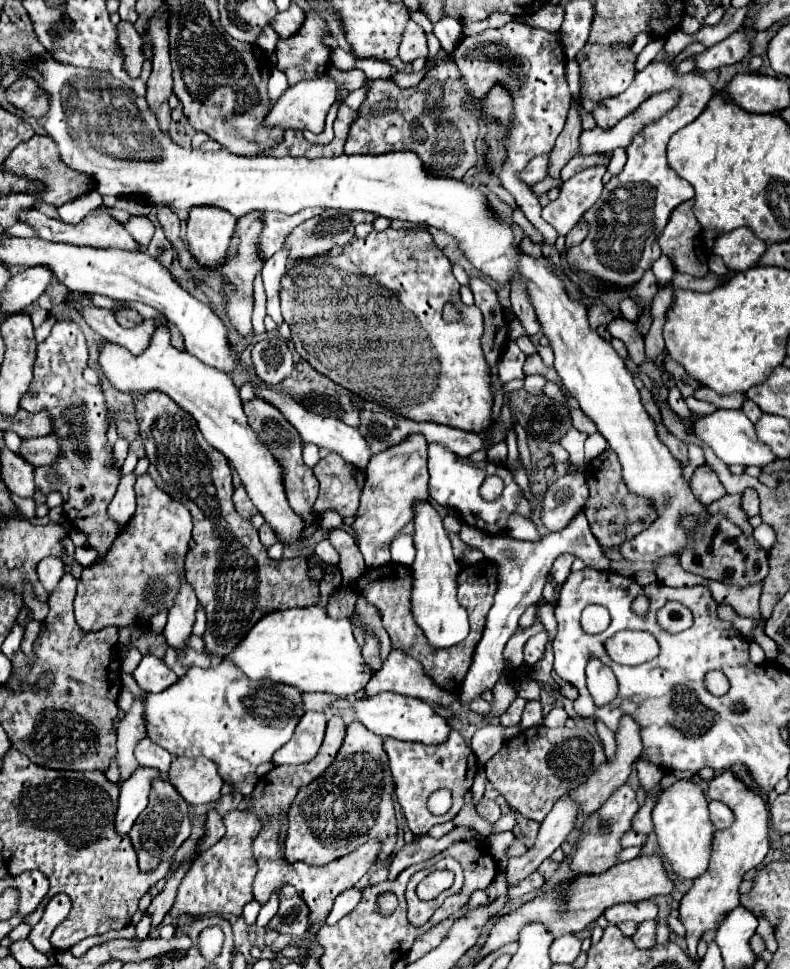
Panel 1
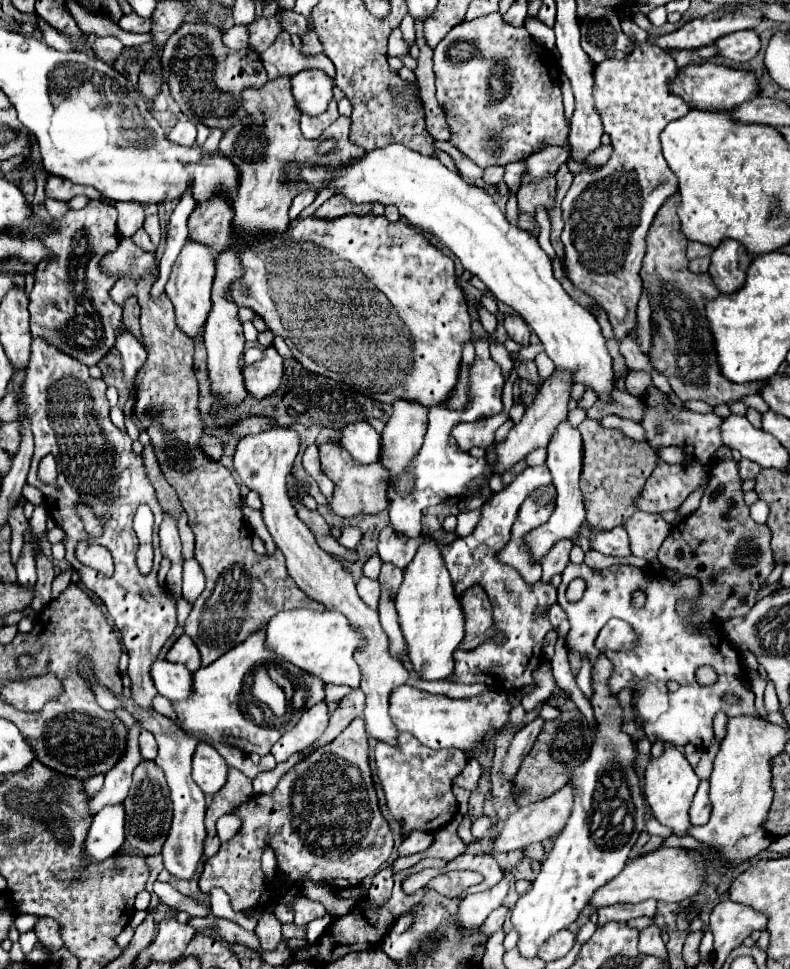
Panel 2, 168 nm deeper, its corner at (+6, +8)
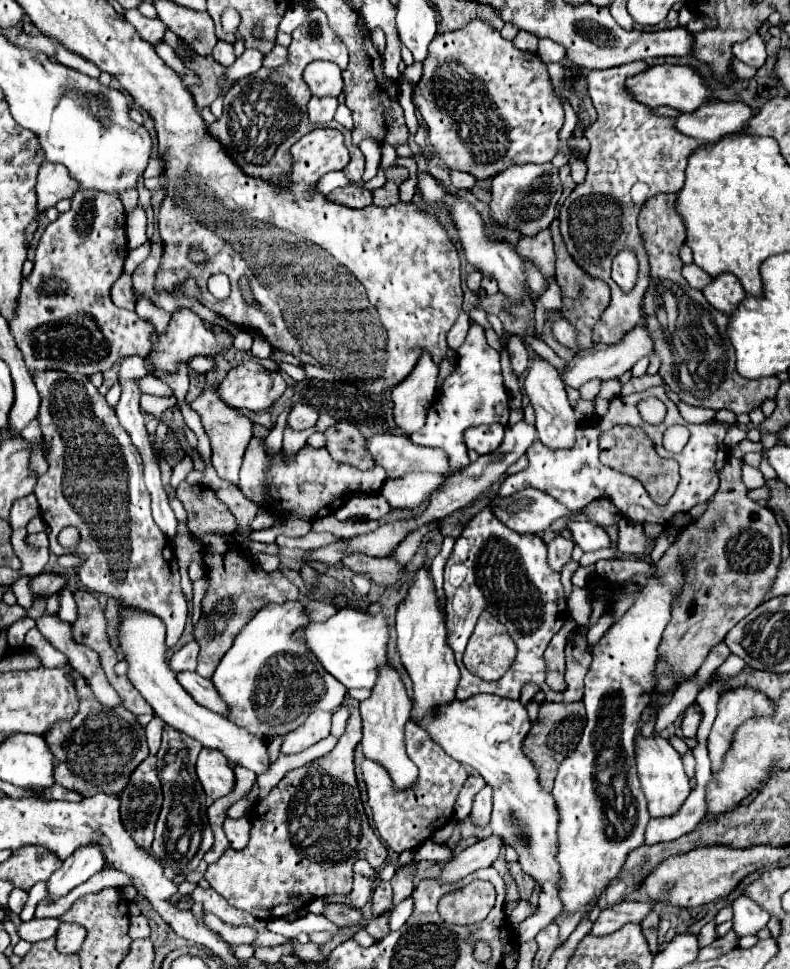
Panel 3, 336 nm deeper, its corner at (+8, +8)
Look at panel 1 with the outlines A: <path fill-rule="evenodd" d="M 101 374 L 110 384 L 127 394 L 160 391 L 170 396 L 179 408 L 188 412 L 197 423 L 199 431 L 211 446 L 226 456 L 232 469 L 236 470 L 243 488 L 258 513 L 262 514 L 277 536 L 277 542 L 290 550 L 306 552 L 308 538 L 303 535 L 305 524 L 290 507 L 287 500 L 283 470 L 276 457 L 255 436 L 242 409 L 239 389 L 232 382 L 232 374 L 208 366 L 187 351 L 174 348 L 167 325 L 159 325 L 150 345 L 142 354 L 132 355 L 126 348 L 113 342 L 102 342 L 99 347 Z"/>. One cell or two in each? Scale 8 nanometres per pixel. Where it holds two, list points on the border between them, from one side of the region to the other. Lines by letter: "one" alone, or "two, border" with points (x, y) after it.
A: one

